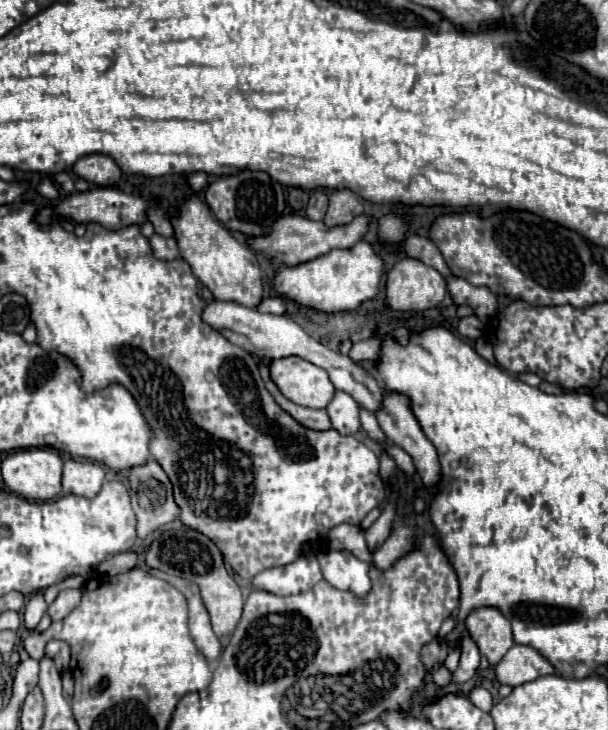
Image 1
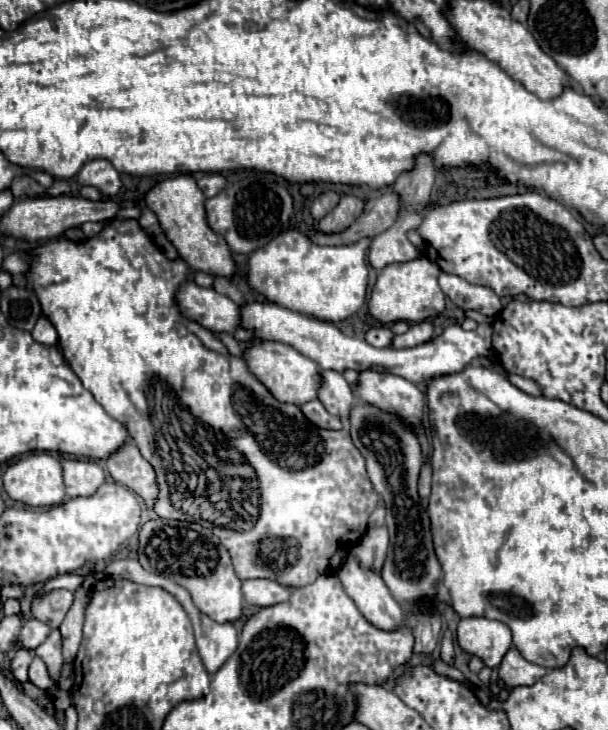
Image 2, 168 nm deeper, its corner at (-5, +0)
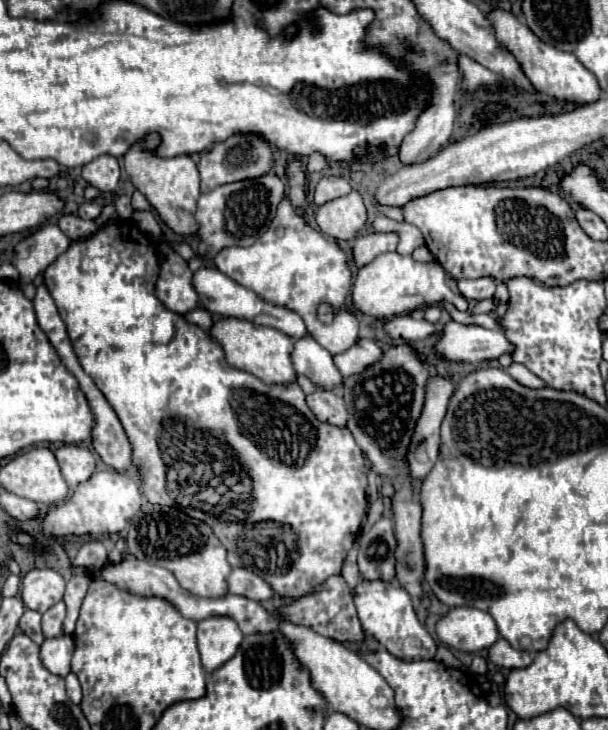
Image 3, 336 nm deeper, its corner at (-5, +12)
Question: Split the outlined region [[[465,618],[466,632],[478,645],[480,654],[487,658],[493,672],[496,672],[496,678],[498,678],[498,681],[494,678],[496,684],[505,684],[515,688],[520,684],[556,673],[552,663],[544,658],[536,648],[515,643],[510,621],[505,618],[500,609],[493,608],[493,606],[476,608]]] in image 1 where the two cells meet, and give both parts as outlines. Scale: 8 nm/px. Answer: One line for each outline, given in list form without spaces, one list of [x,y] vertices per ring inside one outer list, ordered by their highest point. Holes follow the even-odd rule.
[[[493,606],[476,608],[465,617],[466,632],[478,645],[480,654],[495,668],[515,644],[510,621]]]
[[[515,643],[496,664],[493,672],[498,678],[498,681],[494,678],[496,684],[515,688],[542,676],[551,676],[556,669],[536,648]]]

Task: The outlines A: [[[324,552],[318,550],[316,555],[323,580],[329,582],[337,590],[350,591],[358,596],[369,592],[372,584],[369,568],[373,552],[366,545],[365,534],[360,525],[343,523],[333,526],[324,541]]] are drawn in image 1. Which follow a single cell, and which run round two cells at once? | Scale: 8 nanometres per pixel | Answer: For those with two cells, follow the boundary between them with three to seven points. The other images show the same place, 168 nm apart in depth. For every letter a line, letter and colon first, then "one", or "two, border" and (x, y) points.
A: two, border (325, 548), (345, 549), (359, 559), (370, 563)

